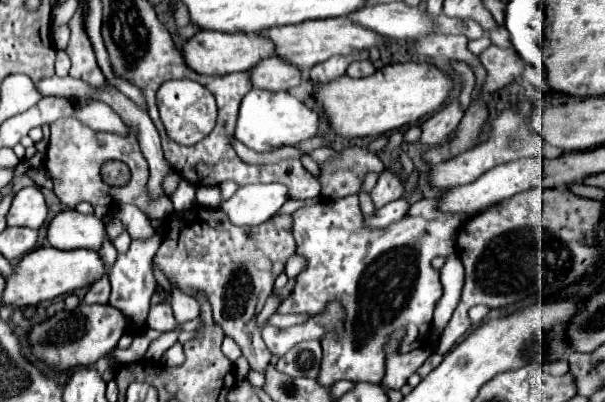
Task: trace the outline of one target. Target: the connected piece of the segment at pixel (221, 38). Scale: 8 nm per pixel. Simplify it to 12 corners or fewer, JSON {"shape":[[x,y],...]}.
{"shape":[[201,31],[183,47],[203,75],[251,71],[275,55],[261,31]]}

